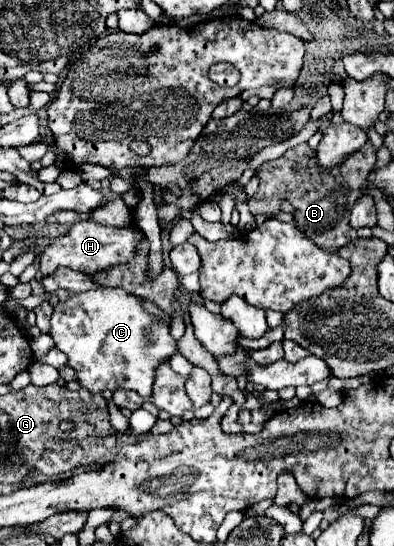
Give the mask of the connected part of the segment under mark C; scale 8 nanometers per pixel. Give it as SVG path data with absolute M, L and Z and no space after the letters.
M120 287L74 293L54 305L50 335L68 357L68 367L76 371L80 387L90 393L126 389L136 391L140 397L150 397L158 365L168 363L178 353L178 341L172 339L170 325L148 313L136 295Z

